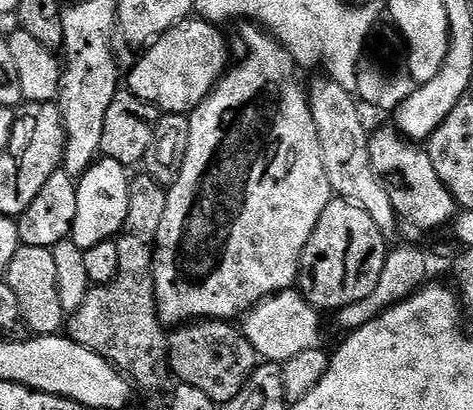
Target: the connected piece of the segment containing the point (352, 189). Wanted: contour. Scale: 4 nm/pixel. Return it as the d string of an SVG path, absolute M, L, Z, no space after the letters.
M321 76L307 82L307 97L315 120L315 132L319 136L319 148L323 152L327 184L331 184L336 197L368 212L371 220L375 220L375 228L383 232L386 243L396 243L399 215L395 204L391 202L391 196L387 196L383 180L375 172L375 164L371 164L371 130L370 127L365 127L365 118L361 115L362 107L355 94L347 92L328 76Z

